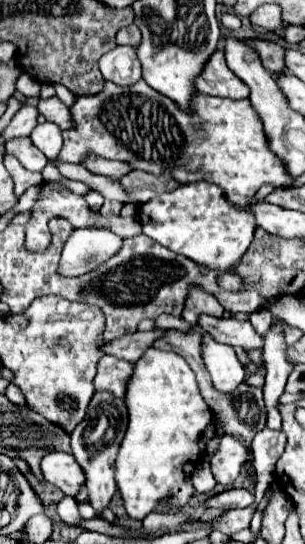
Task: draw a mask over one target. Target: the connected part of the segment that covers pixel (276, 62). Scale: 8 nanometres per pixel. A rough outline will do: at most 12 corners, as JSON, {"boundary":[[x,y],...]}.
{"boundary":[[264,39],[248,41],[264,67],[278,75],[286,69],[284,49]]}

